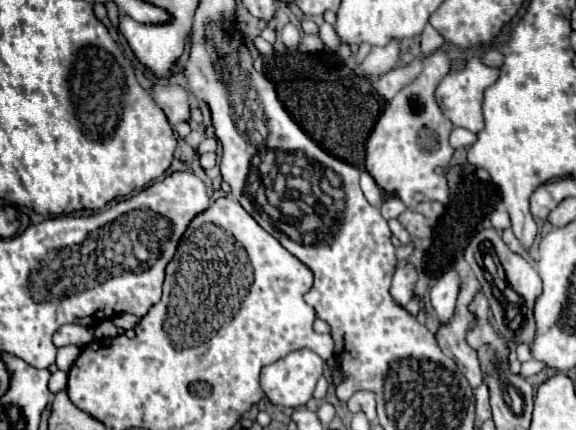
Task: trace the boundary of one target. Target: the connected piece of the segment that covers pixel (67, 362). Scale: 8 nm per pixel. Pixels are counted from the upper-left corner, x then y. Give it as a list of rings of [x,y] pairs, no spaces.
[[[75,345],[60,347],[57,350],[55,364],[58,369],[68,372],[81,350]]]

